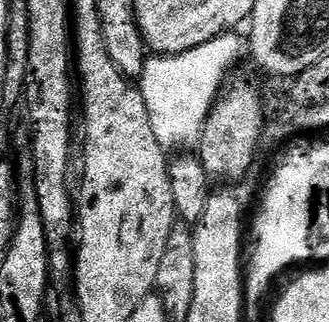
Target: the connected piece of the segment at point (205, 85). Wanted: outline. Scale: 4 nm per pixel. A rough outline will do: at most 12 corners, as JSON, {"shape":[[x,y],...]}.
{"shape":[[221,34],[147,57],[140,89],[162,146],[197,147],[244,58]]}

